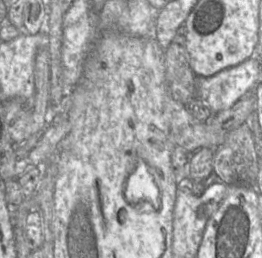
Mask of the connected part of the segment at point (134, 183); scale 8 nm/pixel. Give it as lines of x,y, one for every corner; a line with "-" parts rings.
139,161
132,173
128,176
124,195
128,202
138,209
141,204
141,196
150,195
151,206
159,207
159,191
145,162

